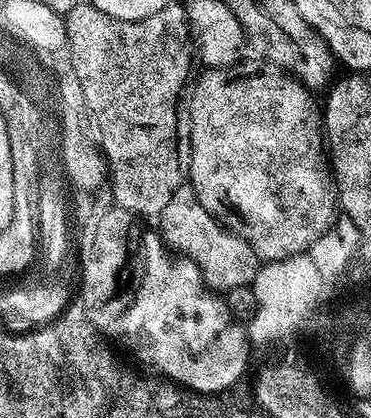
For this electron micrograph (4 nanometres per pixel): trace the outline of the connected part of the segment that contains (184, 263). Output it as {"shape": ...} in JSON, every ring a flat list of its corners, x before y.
{"shape":[[147,232,143,238,144,252,144,268,142,270,142,282,136,291,136,295,132,299,132,303,124,311,124,315,120,318,120,326,122,325,122,337,126,340,126,345,143,361,146,365,151,365,155,374,161,375,167,381,175,381,178,385,183,385,185,389,191,389,194,393,208,393,211,395,222,395,225,389,230,388,242,375,244,363,246,361,246,341,248,342,248,333,245,328,242,329,238,325,234,325,234,321,230,318,230,309,221,301,221,296,212,292,205,281,202,279,202,273,190,261,179,259,172,255,171,250,164,244,161,236,157,232]]}

